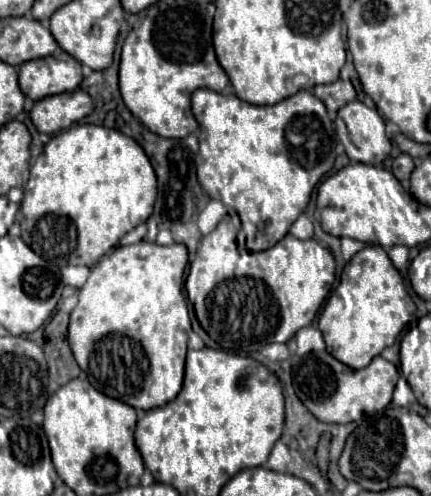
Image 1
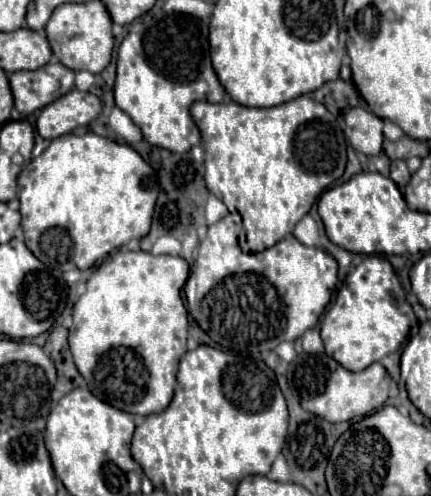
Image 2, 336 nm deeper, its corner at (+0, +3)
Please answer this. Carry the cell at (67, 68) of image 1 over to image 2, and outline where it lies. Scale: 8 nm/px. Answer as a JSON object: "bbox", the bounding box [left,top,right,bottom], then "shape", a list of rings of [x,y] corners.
{"bbox":[10,62,74,116],"shape":[[[48,62],[38,70],[18,70],[10,74],[14,106],[24,116],[44,108],[74,88],[74,70],[60,62]]]}

